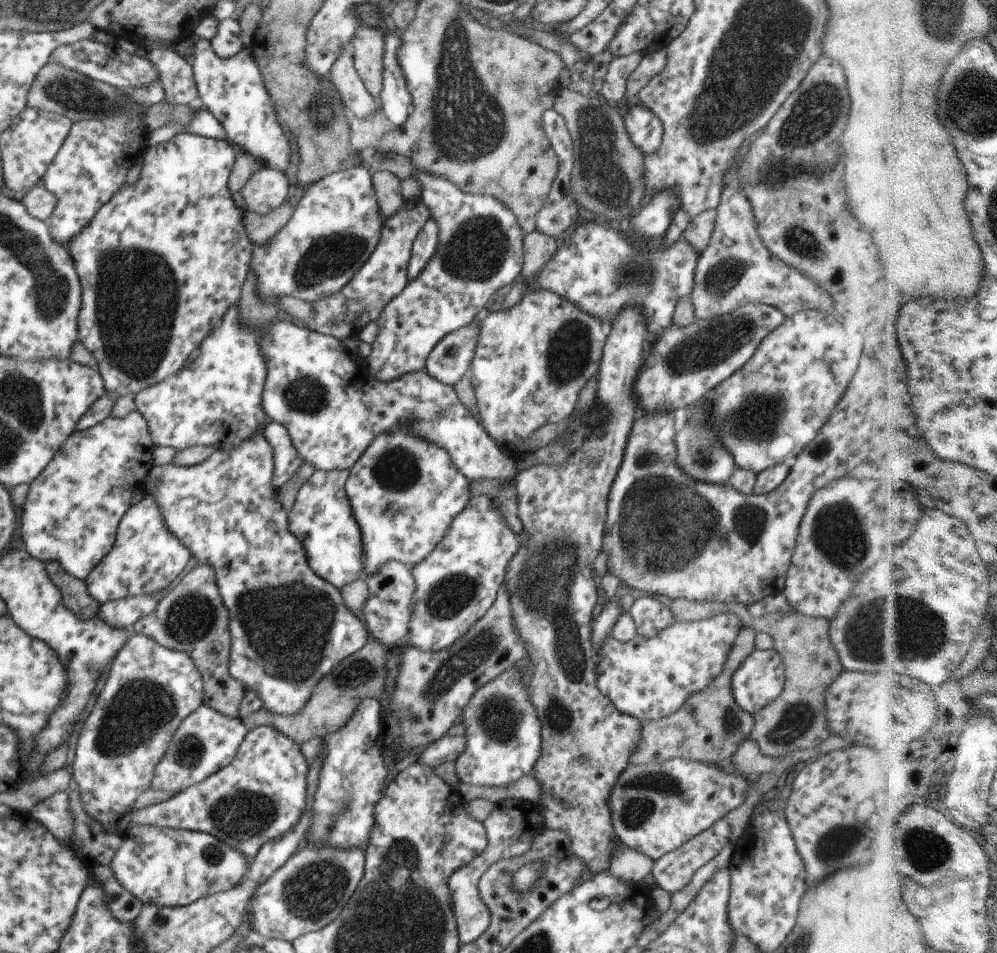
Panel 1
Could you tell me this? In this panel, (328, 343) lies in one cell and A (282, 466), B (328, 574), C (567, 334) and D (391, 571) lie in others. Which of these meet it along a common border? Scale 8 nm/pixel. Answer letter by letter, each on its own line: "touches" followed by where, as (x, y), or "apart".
A: touches (288, 437)
B: touches (331, 470)
C: touches (483, 429)
D: apart

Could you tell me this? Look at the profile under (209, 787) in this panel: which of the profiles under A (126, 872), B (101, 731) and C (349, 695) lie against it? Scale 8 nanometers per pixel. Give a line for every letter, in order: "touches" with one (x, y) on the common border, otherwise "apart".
A: touches (192, 830)
B: touches (122, 815)
C: touches (277, 730)

